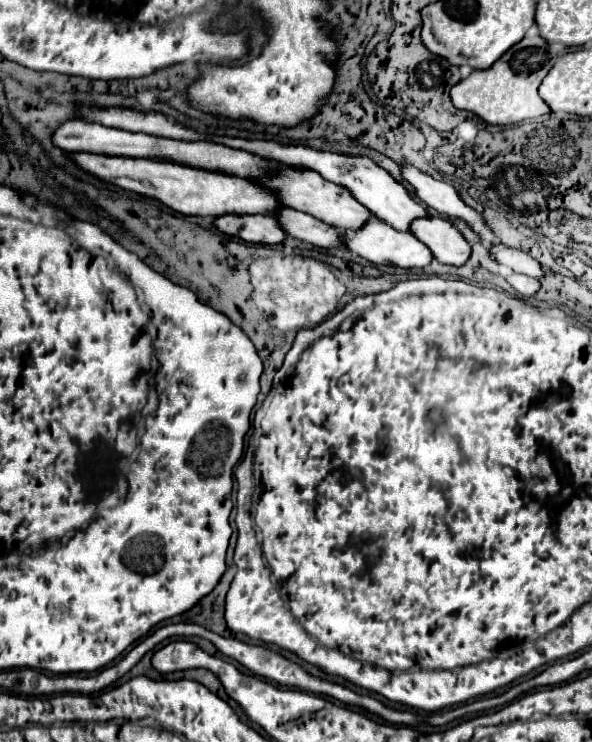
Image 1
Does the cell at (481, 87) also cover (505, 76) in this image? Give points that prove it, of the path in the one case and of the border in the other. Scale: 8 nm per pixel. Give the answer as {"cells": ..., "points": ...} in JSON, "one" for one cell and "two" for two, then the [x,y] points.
{"cells":"one","points":[[493,80]]}

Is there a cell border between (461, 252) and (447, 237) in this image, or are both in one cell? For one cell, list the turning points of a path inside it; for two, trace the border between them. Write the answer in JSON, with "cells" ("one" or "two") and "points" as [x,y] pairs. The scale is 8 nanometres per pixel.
{"cells":"one","points":[[455,245]]}

